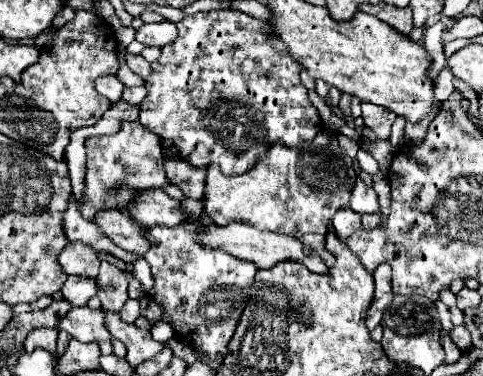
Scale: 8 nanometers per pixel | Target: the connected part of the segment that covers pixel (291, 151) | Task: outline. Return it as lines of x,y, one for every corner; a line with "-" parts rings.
320,131
312,143
298,147
274,143
274,147
258,155
252,169
232,177
222,175
218,167
208,165
204,181
204,213
216,225
240,221
254,225
260,231
290,235
302,241
304,247
318,251
320,259
332,267
334,255
326,251
324,239
334,213
348,205
356,171
352,167
352,159
340,147
332,147
328,143
336,141
324,131

